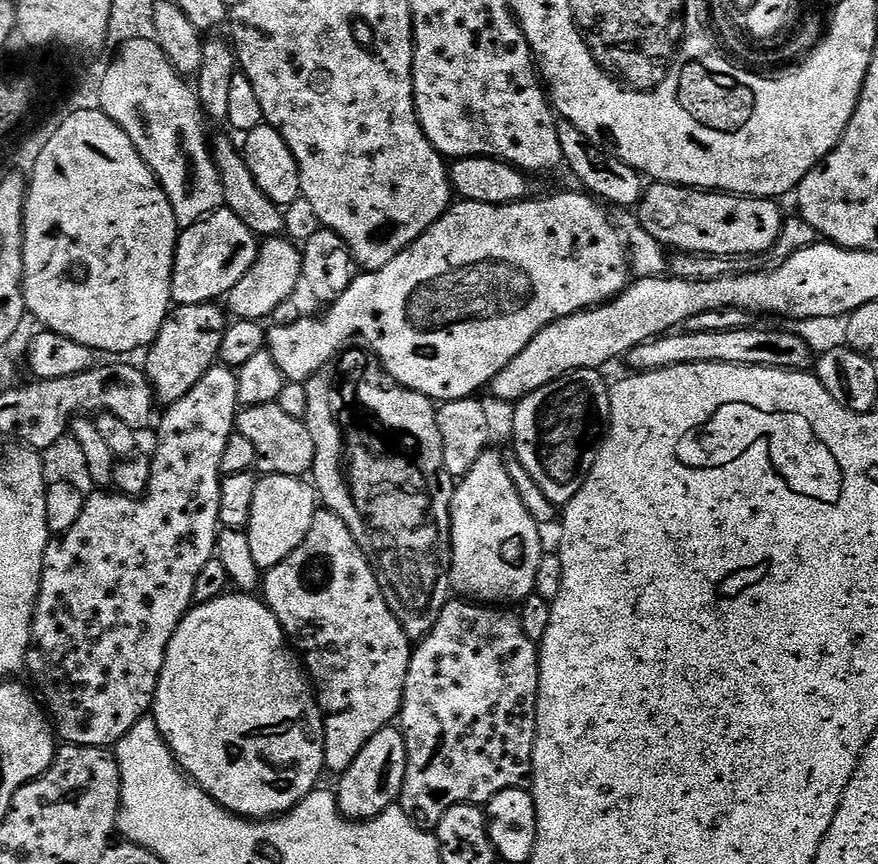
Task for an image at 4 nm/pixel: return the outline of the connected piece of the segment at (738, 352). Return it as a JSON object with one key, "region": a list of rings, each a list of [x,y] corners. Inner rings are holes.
{"region":[[[749,326],[742,330],[702,330],[701,332],[689,332],[687,330],[676,330],[671,334],[665,334],[657,336],[655,340],[648,340],[642,346],[634,346],[634,350],[630,350],[626,357],[626,363],[629,364],[633,373],[637,372],[653,372],[654,370],[662,370],[663,368],[669,368],[675,364],[733,364],[734,366],[750,366],[754,365],[755,368],[781,368],[787,372],[807,372],[813,367],[814,364],[814,352],[812,356],[812,348],[799,336],[796,332],[775,332],[772,328],[755,328],[755,326]]]}

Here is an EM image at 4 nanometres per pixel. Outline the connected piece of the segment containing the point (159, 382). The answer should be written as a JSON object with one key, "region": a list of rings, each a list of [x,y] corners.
{"region":[[[216,302],[194,306],[182,304],[171,309],[158,338],[147,349],[148,361],[143,361],[142,364],[161,405],[167,406],[186,398],[186,394],[194,390],[198,382],[202,382],[205,374],[217,363],[222,334],[227,330],[229,323],[225,309]]]}

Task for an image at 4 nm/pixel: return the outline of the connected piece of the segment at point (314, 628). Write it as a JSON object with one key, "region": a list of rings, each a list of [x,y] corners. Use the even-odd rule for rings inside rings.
{"region":[[[327,510],[317,511],[310,532],[294,554],[263,573],[262,599],[284,627],[285,637],[302,657],[314,685],[316,701],[324,714],[324,767],[329,773],[344,772],[358,758],[358,750],[399,717],[413,641],[394,618],[376,581],[376,572],[358,542],[354,542],[354,534],[350,534],[342,518]]]}

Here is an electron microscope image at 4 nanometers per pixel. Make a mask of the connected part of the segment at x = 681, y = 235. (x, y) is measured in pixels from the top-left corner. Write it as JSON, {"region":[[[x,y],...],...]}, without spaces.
{"region":[[[652,182],[647,185],[638,205],[638,221],[647,234],[655,238],[665,249],[691,252],[693,256],[750,256],[771,253],[778,242],[785,217],[775,199],[755,196],[733,196],[726,192],[709,192],[698,188],[681,188],[678,184]]]}

